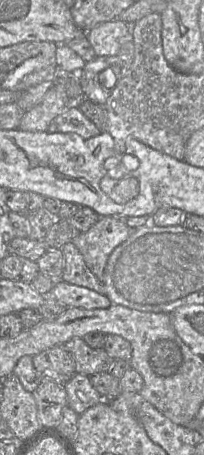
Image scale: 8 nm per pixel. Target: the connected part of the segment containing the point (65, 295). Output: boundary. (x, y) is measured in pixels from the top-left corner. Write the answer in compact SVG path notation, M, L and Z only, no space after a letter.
M61 279L55 281L52 293L66 308L100 309L111 305L111 301L105 294L100 294L86 287L70 284Z

